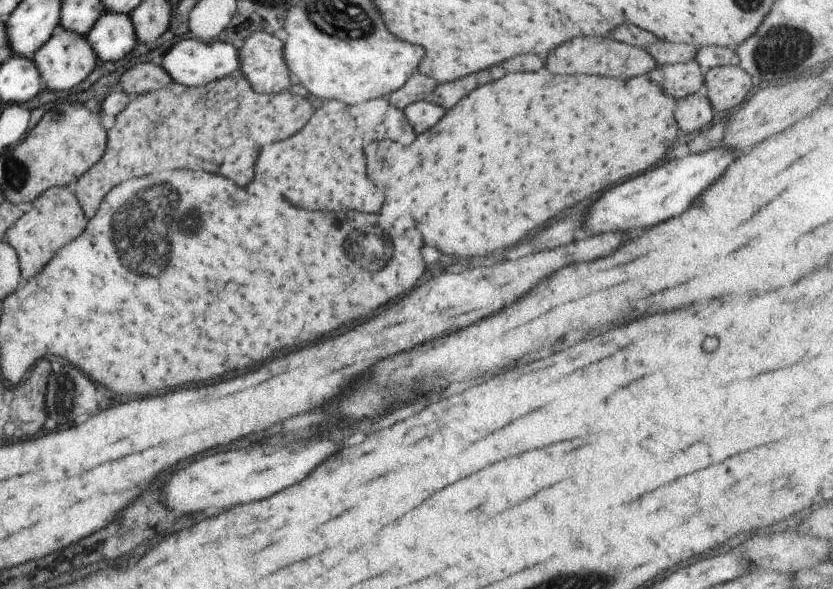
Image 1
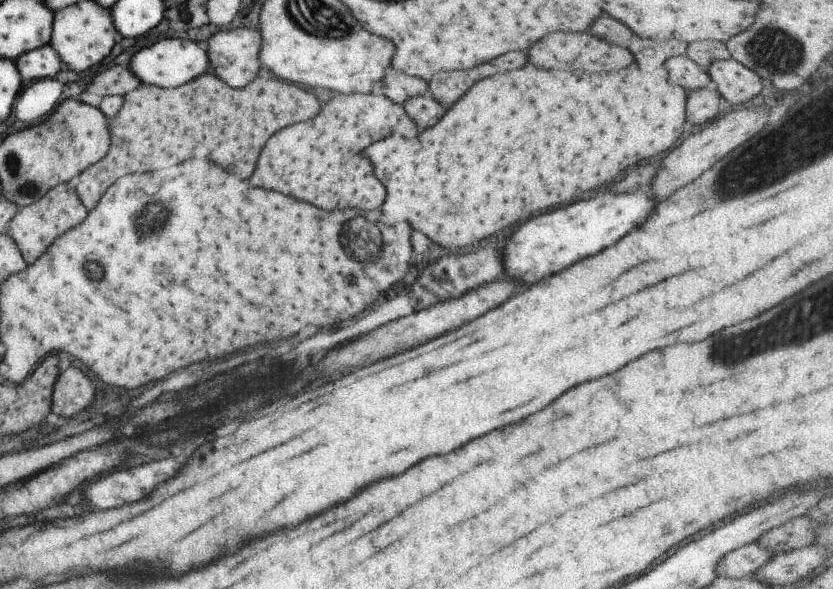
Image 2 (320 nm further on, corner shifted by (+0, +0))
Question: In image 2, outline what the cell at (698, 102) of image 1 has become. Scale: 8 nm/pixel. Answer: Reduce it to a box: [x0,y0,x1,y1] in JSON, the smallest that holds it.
[686,86,720,124]

